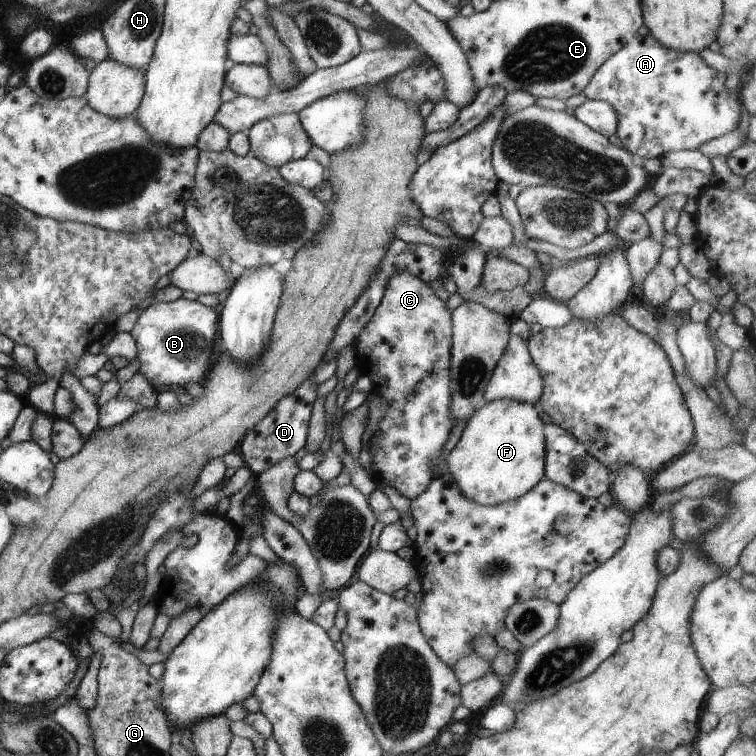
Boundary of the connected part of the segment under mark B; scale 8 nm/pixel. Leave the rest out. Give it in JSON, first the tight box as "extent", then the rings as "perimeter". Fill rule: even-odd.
{"extent":[129,297,218,389],"perimeter":[[[182,297],[176,298],[172,301],[153,301],[142,309],[139,317],[137,318],[133,329],[129,332],[135,341],[136,346],[136,359],[140,364],[138,366],[138,372],[141,372],[143,376],[148,380],[151,388],[154,389],[156,386],[183,386],[183,384],[187,384],[187,382],[201,382],[203,378],[205,378],[205,374],[207,374],[207,370],[209,370],[209,366],[211,366],[211,348],[213,348],[213,338],[215,338],[215,334],[218,332],[218,312],[208,306],[199,304],[199,302],[189,301],[187,299],[183,299]]]}

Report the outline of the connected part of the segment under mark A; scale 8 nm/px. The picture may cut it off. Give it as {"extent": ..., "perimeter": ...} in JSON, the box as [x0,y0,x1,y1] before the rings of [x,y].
{"extent":[582,34,741,158],"perimeter":[[[636,34],[599,66],[582,93],[587,99],[608,102],[615,109],[614,133],[629,154],[660,158],[671,151],[695,150],[703,142],[737,128],[741,102],[737,91],[731,93],[723,85],[725,77],[726,74],[707,66],[698,53],[679,52],[663,46],[651,35]]]}

